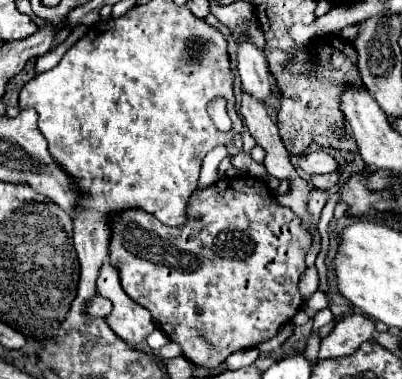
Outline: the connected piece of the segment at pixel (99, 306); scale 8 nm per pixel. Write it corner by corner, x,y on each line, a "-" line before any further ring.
94,296
92,302
90,302
90,308
88,308
90,316
100,316
100,318
106,318
110,312
112,312
112,302
106,300
104,296

